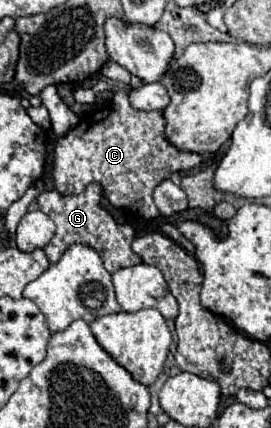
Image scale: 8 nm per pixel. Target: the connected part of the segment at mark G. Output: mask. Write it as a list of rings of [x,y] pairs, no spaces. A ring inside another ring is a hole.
[[[92,183],[84,189],[84,193],[80,195],[60,195],[58,191],[44,191],[40,193],[40,197],[36,199],[40,209],[54,221],[56,225],[56,235],[54,239],[44,247],[46,251],[46,257],[50,263],[58,263],[62,253],[72,247],[74,243],[82,243],[82,245],[88,245],[92,249],[96,249],[96,253],[100,253],[102,261],[104,261],[104,267],[114,273],[122,267],[132,267],[136,263],[142,263],[142,259],[132,253],[130,249],[130,243],[134,241],[134,229],[130,225],[120,225],[112,219],[110,213],[106,213],[100,205],[100,197],[102,197],[102,191],[100,191],[100,185],[98,183]]]

